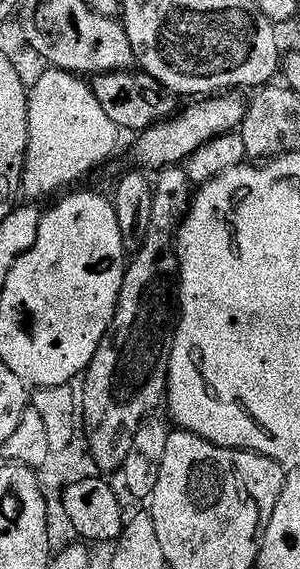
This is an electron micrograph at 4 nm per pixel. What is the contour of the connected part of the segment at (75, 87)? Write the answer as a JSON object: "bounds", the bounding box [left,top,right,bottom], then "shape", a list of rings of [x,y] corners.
{"bounds":[21,68,120,200],"shape":[[[46,68],[46,71],[35,80],[34,86],[29,87],[28,97],[28,144],[26,145],[26,163],[22,169],[21,193],[27,199],[38,200],[61,186],[70,186],[78,182],[89,170],[94,170],[118,146],[120,131],[118,125],[100,108],[100,100],[96,100],[89,81],[79,75],[71,74],[68,70]]]}

